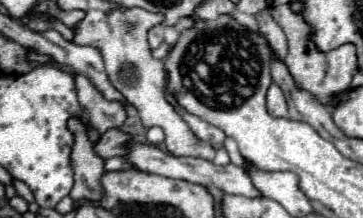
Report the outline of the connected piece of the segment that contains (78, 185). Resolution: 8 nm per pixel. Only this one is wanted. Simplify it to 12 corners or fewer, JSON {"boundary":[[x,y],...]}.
{"boundary":[[80,117],[68,119],[74,201],[102,197],[100,159]]}

